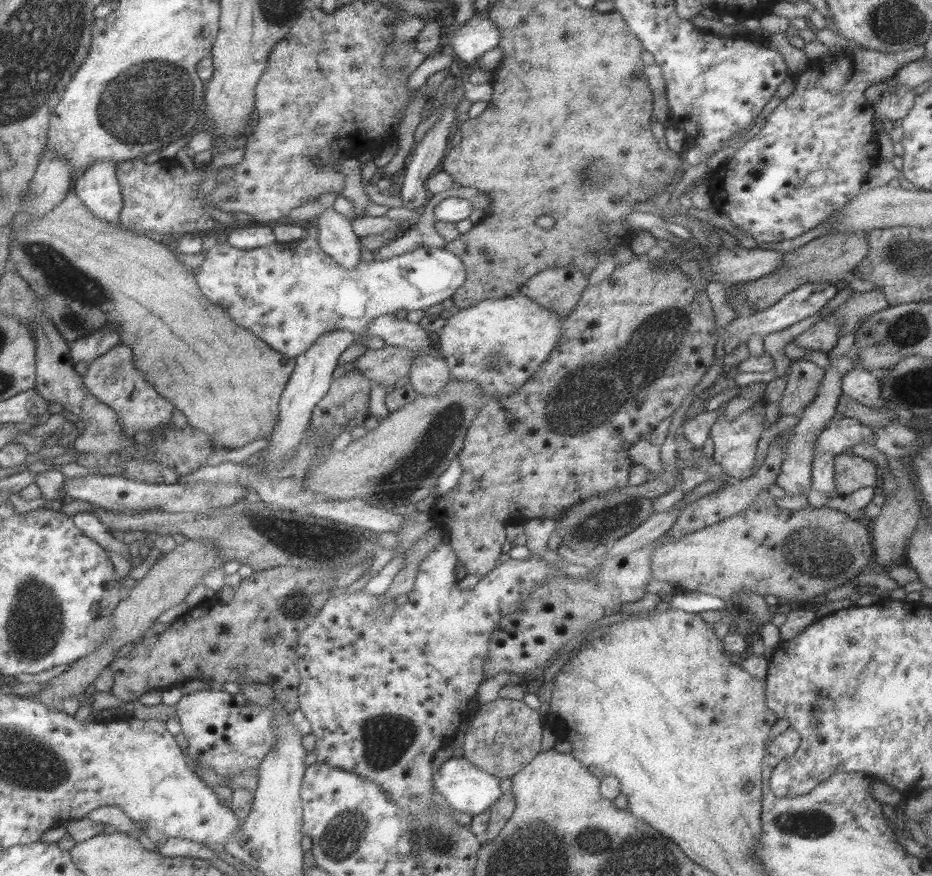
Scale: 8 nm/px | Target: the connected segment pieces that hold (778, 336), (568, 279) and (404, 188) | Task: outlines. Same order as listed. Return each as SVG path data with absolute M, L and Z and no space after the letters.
M813 314L783 330L766 334L763 337L763 348L765 353L768 354L776 364L776 373L778 375L782 375L783 372L785 372L785 368L783 367L788 365L783 354L785 344L819 320L821 320L820 314Z
M574 266L549 268L529 277L516 293L554 312L557 318L564 318L576 305L587 281L587 275Z
M448 104L441 113L441 117L432 124L433 127L425 133L423 139L413 148L413 155L411 155L410 161L405 166L405 171L403 172L403 180L401 180L401 188L398 192L398 200L396 201L398 205L405 207L407 210L420 211L422 205L426 203L426 200L431 195L425 189L424 183L429 178L429 174L433 172L433 168L439 164L439 161L442 160L449 149L449 140L453 132L453 130L449 131L449 126L452 126L457 116L455 115L455 108L457 106Z

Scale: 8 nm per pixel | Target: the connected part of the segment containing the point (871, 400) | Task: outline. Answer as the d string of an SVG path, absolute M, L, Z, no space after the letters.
M865 369L848 370L841 382L842 392L853 397L853 400L869 408L888 410L886 400L881 396L881 387L875 376Z

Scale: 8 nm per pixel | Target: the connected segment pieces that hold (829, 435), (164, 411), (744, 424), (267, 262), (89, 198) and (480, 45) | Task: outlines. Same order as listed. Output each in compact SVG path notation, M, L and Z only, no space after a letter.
M843 417L841 420L832 422L823 430L819 431L819 434L813 439L812 454L815 455L818 454L818 452L828 452L835 456L841 452L845 452L847 448L851 448L859 442L872 444L872 427L861 424L855 418Z
M117 344L105 354L87 363L82 383L99 402L106 404L115 414L124 436L131 437L139 430L151 431L157 427L165 427L169 422L170 411L174 407L165 400L142 376L142 372L134 367L131 349Z
M751 406L741 412L734 419L727 419L723 411L716 416L710 426L708 438L713 442L712 459L728 474L736 480L747 478L751 475L751 468L755 464L755 450L757 450L757 440L761 432L766 429L764 425L764 410L754 413Z
M314 236L303 237L299 240L292 240L289 242L272 242L267 246L260 246L259 248L252 248L251 250L239 250L233 248L227 243L223 245L213 245L213 247L203 251L202 264L199 267L191 270L194 274L195 280L199 285L201 294L206 299L209 299L213 304L221 306L226 310L226 314L229 315L237 326L241 326L241 329L247 330L247 332L253 333L257 338L260 338L265 344L269 345L275 352L281 353L287 358L295 358L300 354L303 354L319 337L321 334L325 334L328 330L346 330L351 334L355 334L356 337L362 336L367 330L367 325L374 318L383 316L384 314L394 314L397 310L424 310L433 306L433 304L439 304L443 300L448 300L453 296L453 293L460 287L466 279L466 270L463 263L452 252L443 248L437 247L423 247L411 252L404 252L399 256L392 256L385 260L379 260L374 258L372 261L365 261L360 258L357 264L351 269L343 268L338 265L331 257L328 257L318 245L318 239Z
M113 161L92 162L73 182L72 192L96 217L119 225L118 212L122 200L116 165Z
M474 12L468 19L462 19L458 14L456 19L446 26L445 38L447 42L442 48L466 62L469 68L485 52L499 44L497 27L483 12Z

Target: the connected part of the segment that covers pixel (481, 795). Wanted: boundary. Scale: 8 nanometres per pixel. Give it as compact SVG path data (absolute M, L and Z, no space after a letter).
M450 757L437 770L432 771L432 788L447 801L449 807L473 816L489 809L503 794L505 787L502 780L484 770L479 770L465 757Z

